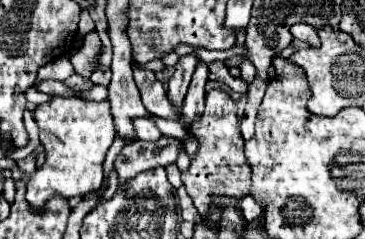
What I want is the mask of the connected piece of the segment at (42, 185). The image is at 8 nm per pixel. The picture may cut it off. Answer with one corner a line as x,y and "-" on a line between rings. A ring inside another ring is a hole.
54,97
50,103
42,103
34,109
34,121
40,127
40,143
44,147
46,159
26,183
26,201
32,207
42,207
48,199
56,195
70,199
98,191
102,187
102,163
106,151
116,137
116,127
110,115
108,101
94,103
74,97

